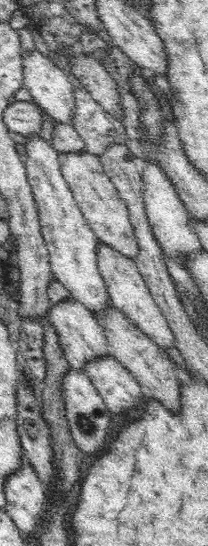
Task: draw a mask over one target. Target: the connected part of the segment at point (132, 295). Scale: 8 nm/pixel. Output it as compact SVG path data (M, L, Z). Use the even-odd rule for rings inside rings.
M98 241L97 266L108 290L109 303L121 310L127 319L130 319L144 335L152 339L158 346L162 346L164 349L170 348L175 344L171 327L154 301L151 291L137 268L137 263L134 259L126 258L114 249L114 247L106 246L102 241Z

